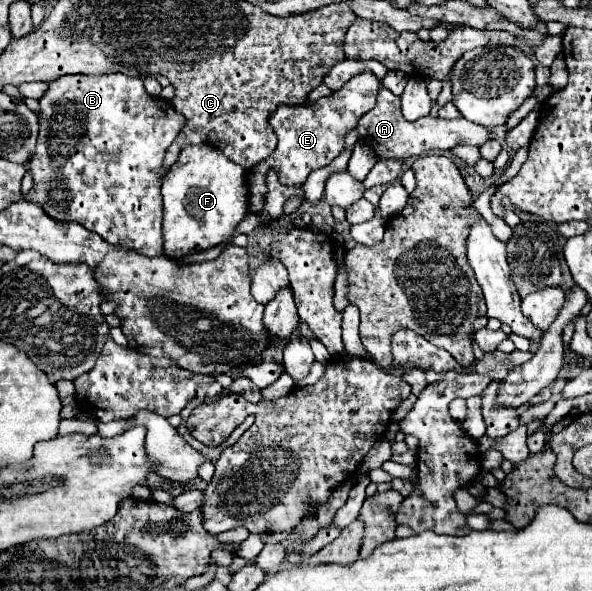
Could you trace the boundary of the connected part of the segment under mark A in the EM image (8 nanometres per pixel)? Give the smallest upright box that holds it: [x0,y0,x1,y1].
[357,86,491,160]

